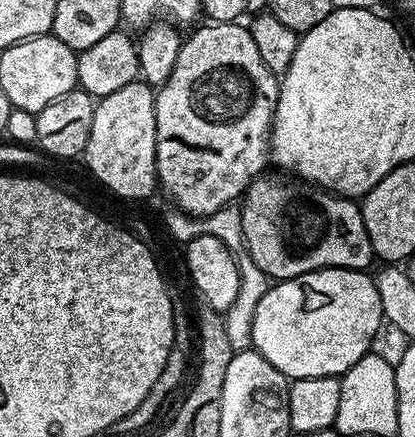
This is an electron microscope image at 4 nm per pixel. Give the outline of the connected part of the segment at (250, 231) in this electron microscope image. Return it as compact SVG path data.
M291 175L267 176L256 177L241 198L244 246L267 278L288 281L297 275L305 275L318 269L367 271L372 268L371 240L363 222L363 211L352 198L341 197L337 193L321 189Z

